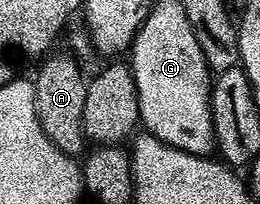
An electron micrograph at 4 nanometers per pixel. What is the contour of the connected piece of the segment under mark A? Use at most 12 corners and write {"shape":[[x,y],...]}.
{"shape":[[51,53],[33,75],[37,121],[66,155],[85,151],[88,76]]}

